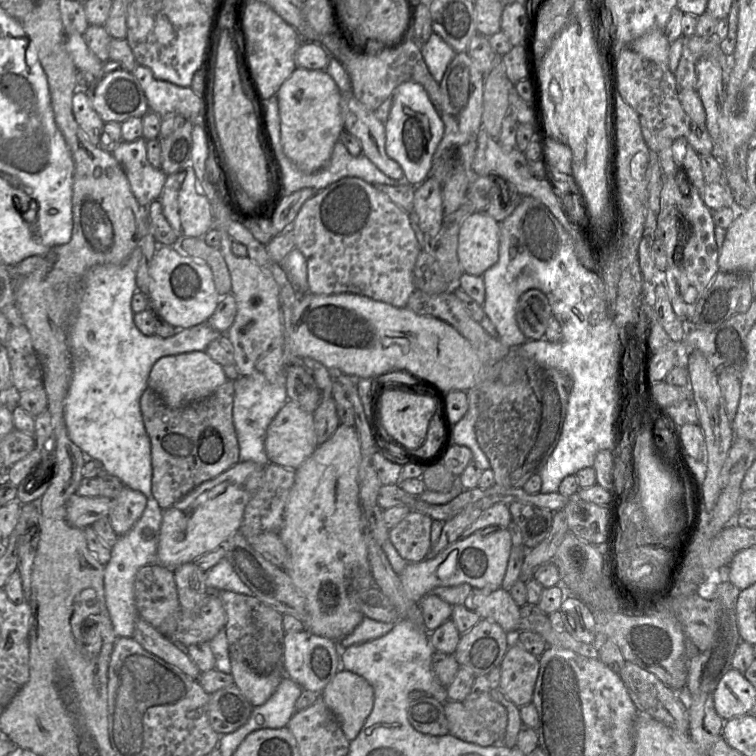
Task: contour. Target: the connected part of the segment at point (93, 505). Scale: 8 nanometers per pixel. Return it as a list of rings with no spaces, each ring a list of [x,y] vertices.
[[[75,493],[67,502],[67,521],[76,528],[85,529],[108,517],[112,502],[113,499],[104,496],[83,497]]]

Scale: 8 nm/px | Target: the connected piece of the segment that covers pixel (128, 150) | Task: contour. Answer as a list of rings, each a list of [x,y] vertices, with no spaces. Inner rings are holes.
[[[147,140],[122,141],[111,153],[123,168],[136,200],[148,206],[162,194],[167,175],[154,168],[147,159]]]

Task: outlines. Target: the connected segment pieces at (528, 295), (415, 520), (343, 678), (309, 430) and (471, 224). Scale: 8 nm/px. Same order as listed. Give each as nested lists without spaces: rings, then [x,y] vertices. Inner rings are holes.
[[[529,289],[519,297],[516,320],[527,341],[544,338],[552,315],[549,300],[541,290]]]
[[[412,510],[395,527],[389,530],[389,539],[407,562],[426,559],[431,550],[431,525],[433,519]]]
[[[341,670],[320,693],[326,706],[337,717],[345,737],[354,740],[374,704],[374,689],[362,676]]]
[[[288,400],[266,431],[265,449],[270,463],[296,470],[317,447],[313,414]]]
[[[474,211],[462,222],[457,256],[465,273],[482,276],[499,257],[500,227],[493,217]]]

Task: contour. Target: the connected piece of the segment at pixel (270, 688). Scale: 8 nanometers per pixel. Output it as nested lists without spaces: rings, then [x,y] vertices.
[[[230,657],[234,684],[253,707],[263,705],[275,692],[284,678],[283,669],[269,674],[258,674],[246,664]]]

